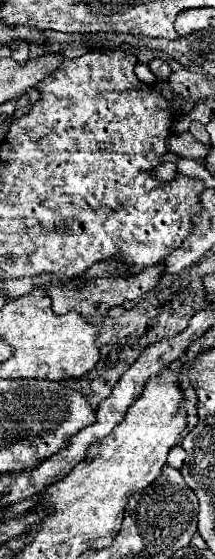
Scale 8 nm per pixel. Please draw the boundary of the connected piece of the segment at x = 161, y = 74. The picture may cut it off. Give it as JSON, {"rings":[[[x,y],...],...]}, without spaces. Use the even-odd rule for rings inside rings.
{"rings":[[[154,58],[150,62],[150,70],[152,70],[152,74],[154,74],[158,80],[168,80],[168,76],[172,74],[170,65],[161,58]]]}

